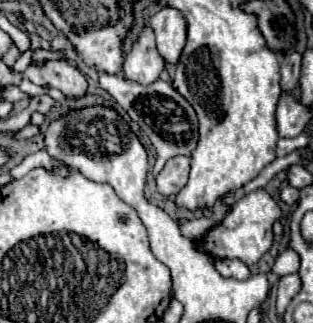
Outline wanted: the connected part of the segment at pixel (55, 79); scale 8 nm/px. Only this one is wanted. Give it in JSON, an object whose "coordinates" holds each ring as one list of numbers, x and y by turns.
{"coordinates":[[46,60,42,66,32,66,22,72,22,78,30,80,36,86,58,88,66,96,86,94,86,78,78,72,76,66,66,60]]}

